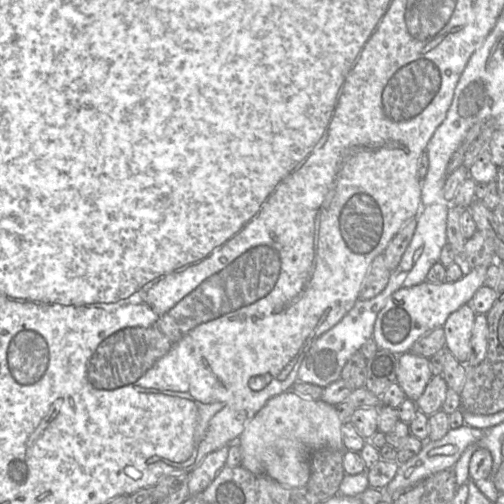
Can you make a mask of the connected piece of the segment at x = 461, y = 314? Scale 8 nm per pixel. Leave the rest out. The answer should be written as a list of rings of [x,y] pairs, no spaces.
[[[469,304],[452,312],[443,325],[445,348],[462,364],[470,356],[470,340],[476,313]]]

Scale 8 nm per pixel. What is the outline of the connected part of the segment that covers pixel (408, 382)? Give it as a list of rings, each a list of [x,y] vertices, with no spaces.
[[[411,351],[399,355],[396,383],[407,399],[416,402],[432,377],[429,359]]]

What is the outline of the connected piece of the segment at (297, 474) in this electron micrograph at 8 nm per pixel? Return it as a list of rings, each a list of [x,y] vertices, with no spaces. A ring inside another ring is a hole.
[[[293,390],[272,397],[247,423],[237,439],[241,451],[241,466],[255,476],[266,475],[286,487],[300,488],[310,478],[309,457],[315,450],[327,448],[346,451],[342,439],[342,422],[335,406],[320,400],[305,399]]]

